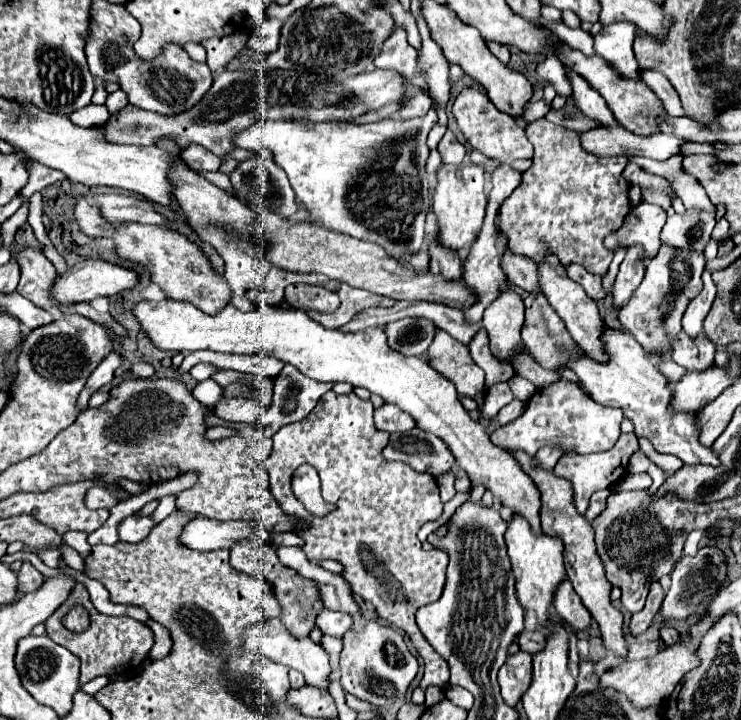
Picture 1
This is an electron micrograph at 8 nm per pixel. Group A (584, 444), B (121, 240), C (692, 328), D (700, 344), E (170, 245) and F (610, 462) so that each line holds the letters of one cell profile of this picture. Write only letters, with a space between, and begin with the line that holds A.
A
B E
C
D
F

